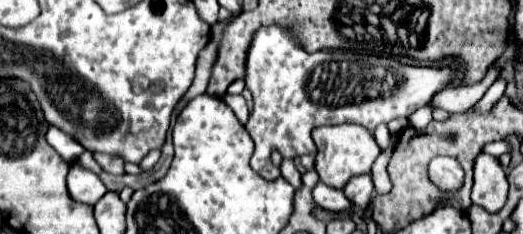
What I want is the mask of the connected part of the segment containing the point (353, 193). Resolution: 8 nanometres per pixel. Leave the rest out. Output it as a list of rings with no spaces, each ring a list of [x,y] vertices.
[[[359,174],[359,176],[353,176],[351,182],[345,184],[343,192],[345,196],[359,208],[365,208],[371,198],[373,198],[373,180],[371,180],[371,174]]]

